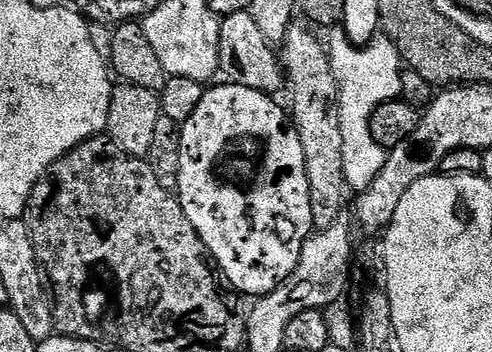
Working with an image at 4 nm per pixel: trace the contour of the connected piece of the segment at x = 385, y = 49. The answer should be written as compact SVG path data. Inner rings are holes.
M342 25L333 26L326 37L328 60L331 61L331 71L338 89L338 123L342 136L343 171L349 176L351 184L360 185L371 182L381 172L382 165L387 159L387 150L378 146L369 131L370 117L377 111L378 105L387 103L401 96L401 77L404 72L404 62L397 51L397 47L385 35L377 35L371 42L357 45L352 42Z

